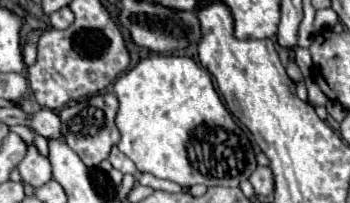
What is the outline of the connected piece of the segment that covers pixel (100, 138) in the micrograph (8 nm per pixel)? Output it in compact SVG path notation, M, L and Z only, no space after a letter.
M100 93L88 99L80 99L74 105L64 107L58 115L62 119L62 137L64 141L80 155L86 167L96 167L104 159L108 159L110 149L120 141L120 133L114 125L114 117L118 111L118 101L112 93Z

